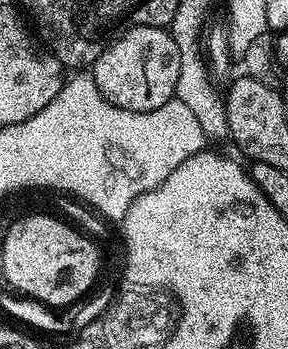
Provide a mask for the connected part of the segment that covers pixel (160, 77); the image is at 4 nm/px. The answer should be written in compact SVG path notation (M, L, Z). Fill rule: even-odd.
M135 27L109 43L90 68L98 93L110 105L131 111L153 111L176 94L180 54L171 30L163 27Z

